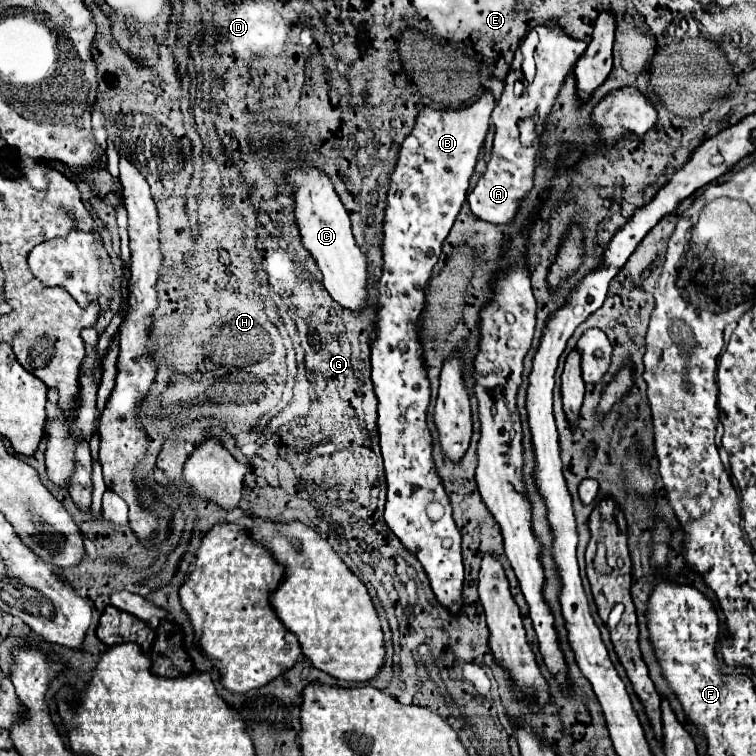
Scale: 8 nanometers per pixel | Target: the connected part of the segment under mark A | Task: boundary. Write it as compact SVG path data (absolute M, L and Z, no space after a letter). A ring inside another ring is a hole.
M559 23L537 25L535 31L539 33L539 45L535 49L535 63L537 63L535 77L531 83L525 81L525 75L521 71L521 57L515 55L509 75L505 79L503 95L491 113L491 119L493 119L497 131L495 131L495 141L493 141L493 149L491 149L491 159L487 163L487 171L483 173L483 177L479 179L479 183L467 197L473 215L483 221L489 221L489 223L509 223L515 215L515 209L519 207L519 201L533 187L533 169L535 169L537 147L521 145L517 123L527 117L539 117L539 131L543 131L545 117L549 115L549 111L555 103L555 97L559 93L559 87L563 85L563 79L567 77L567 73L575 67L577 59L587 49L585 41L569 35L565 31L565 27L561 27ZM517 83L521 83L519 93L517 93Z

